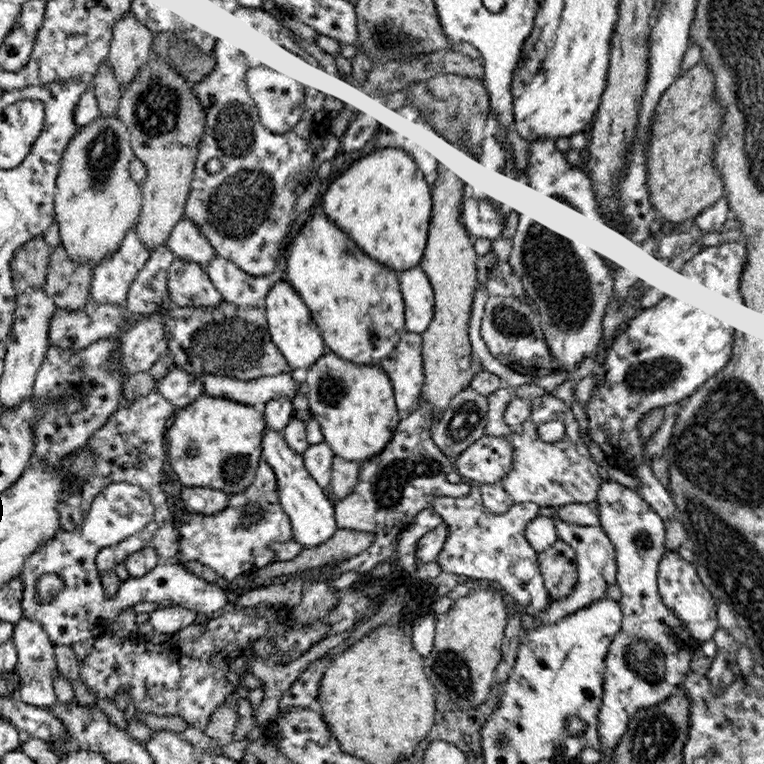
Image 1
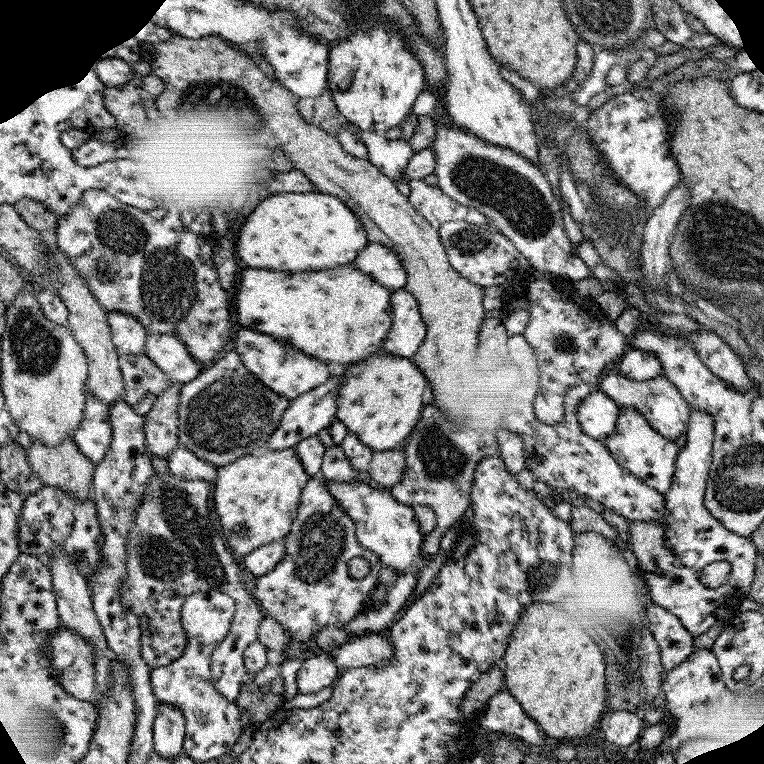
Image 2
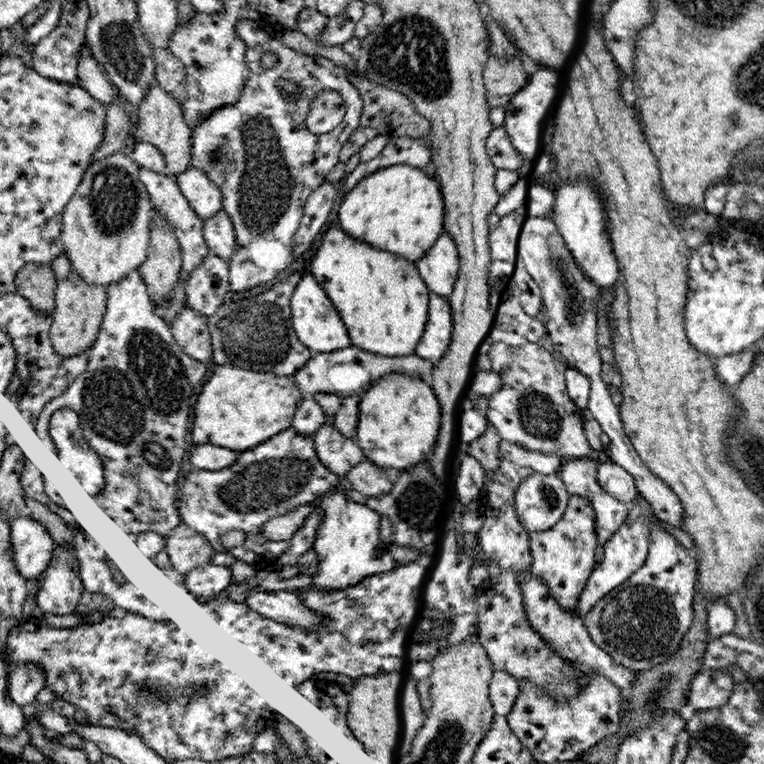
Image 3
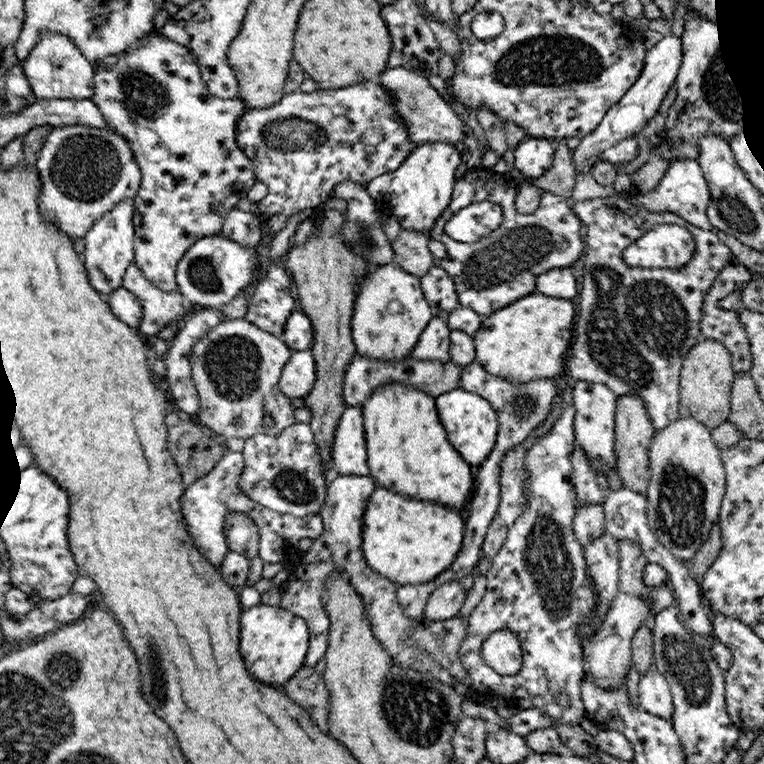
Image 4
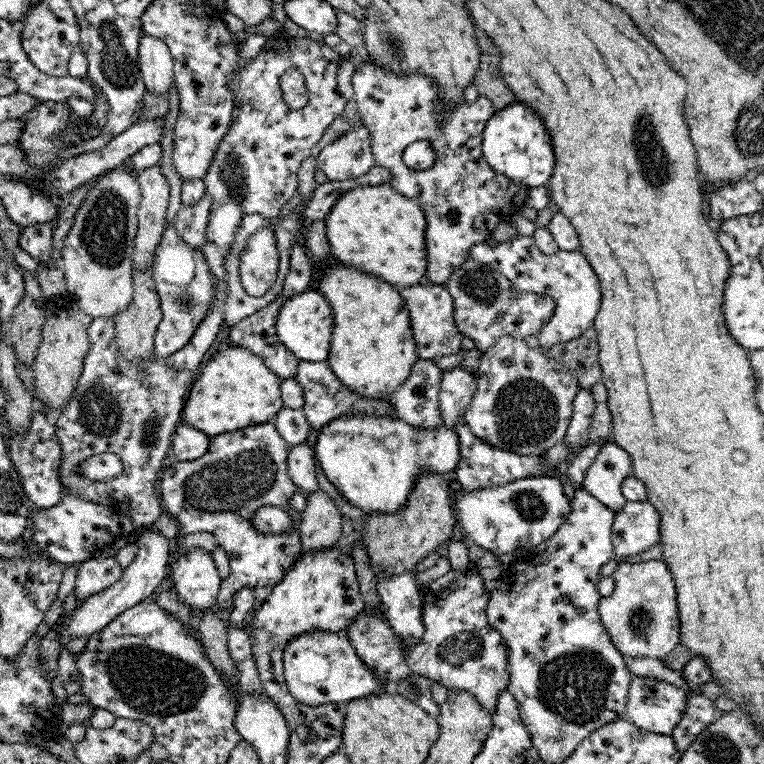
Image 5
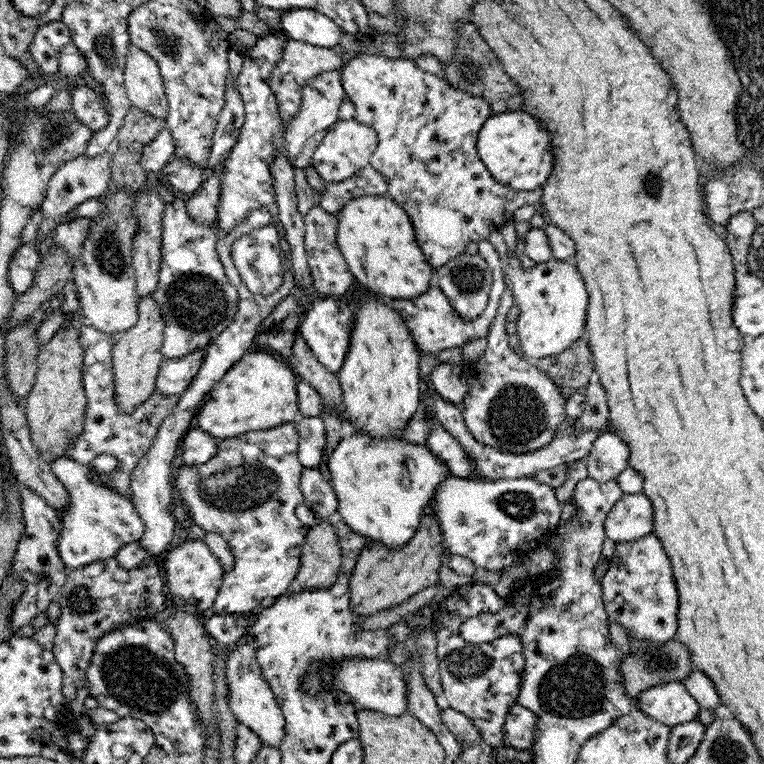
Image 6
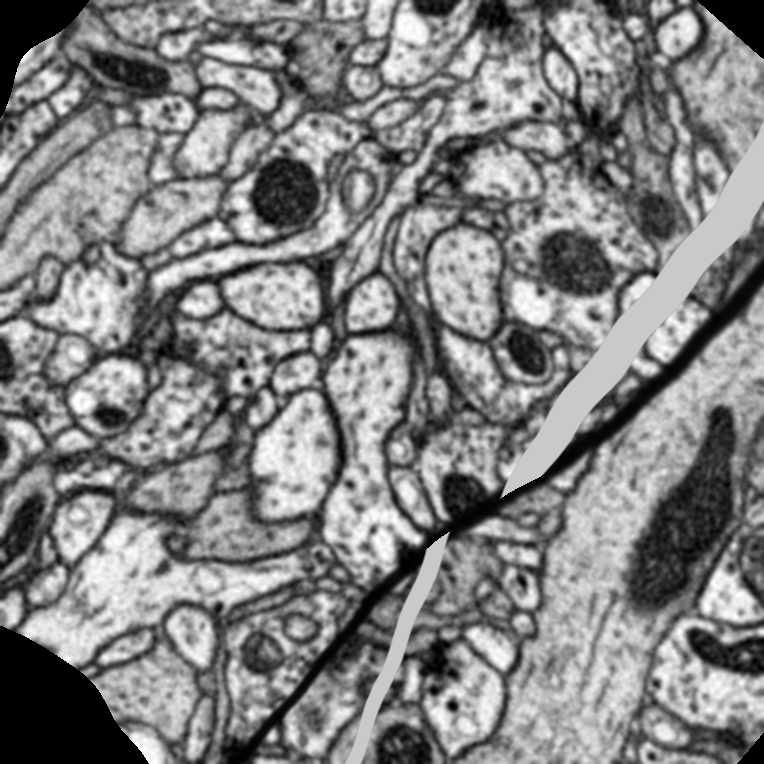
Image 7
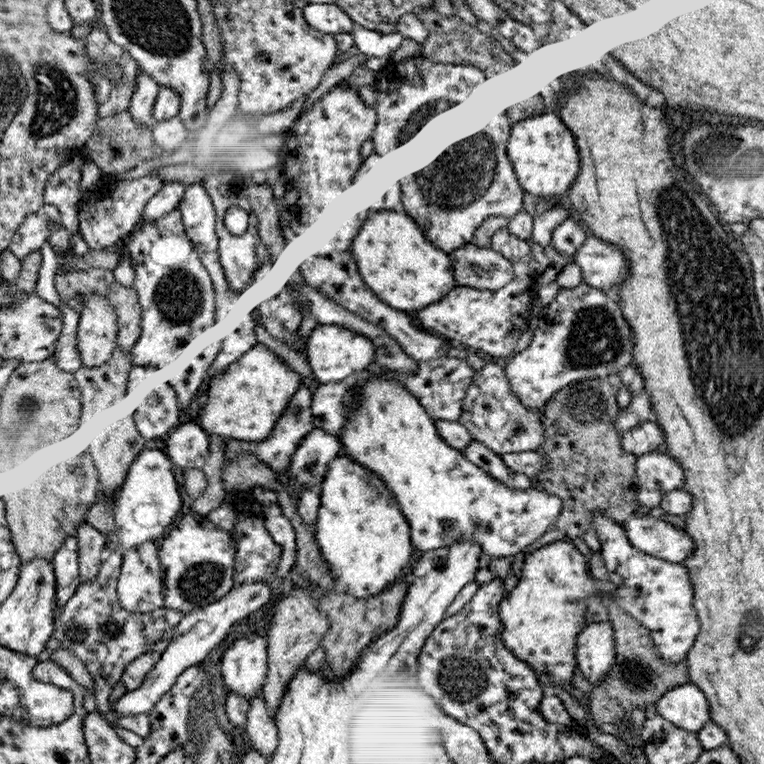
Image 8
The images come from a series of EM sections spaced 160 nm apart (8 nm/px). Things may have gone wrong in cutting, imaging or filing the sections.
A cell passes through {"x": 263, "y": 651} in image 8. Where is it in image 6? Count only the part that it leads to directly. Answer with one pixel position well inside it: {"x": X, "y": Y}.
{"x": 251, "y": 700}

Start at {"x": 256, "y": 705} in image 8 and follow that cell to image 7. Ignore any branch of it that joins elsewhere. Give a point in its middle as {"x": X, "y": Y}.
{"x": 49, "y": 585}

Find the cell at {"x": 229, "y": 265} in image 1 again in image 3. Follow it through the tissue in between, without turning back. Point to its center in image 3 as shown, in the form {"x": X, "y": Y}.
{"x": 219, "y": 234}

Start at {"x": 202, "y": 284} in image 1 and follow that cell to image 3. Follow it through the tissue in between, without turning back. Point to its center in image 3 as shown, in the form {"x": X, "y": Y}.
{"x": 165, "y": 191}

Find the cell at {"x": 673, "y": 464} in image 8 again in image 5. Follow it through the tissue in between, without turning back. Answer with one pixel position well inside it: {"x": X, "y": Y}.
{"x": 603, "y": 480}

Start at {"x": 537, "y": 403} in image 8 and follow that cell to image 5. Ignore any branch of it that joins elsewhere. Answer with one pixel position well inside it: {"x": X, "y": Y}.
{"x": 567, "y": 277}

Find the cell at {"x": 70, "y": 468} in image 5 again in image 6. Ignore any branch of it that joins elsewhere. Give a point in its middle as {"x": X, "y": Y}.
{"x": 127, "y": 436}

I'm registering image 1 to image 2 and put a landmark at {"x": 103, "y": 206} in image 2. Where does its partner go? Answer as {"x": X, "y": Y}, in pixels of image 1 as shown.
{"x": 231, "y": 97}

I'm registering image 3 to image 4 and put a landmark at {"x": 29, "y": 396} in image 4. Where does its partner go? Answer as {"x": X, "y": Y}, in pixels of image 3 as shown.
{"x": 725, "y": 416}

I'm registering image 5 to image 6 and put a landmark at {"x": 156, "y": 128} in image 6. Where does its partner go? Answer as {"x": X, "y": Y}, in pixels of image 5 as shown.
{"x": 158, "y": 125}

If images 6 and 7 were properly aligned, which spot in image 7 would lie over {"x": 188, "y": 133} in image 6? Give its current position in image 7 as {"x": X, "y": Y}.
{"x": 391, "y": 65}

